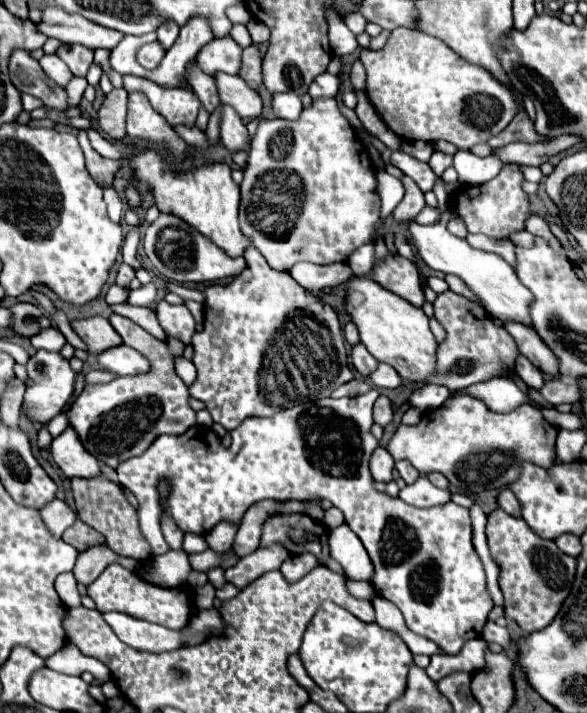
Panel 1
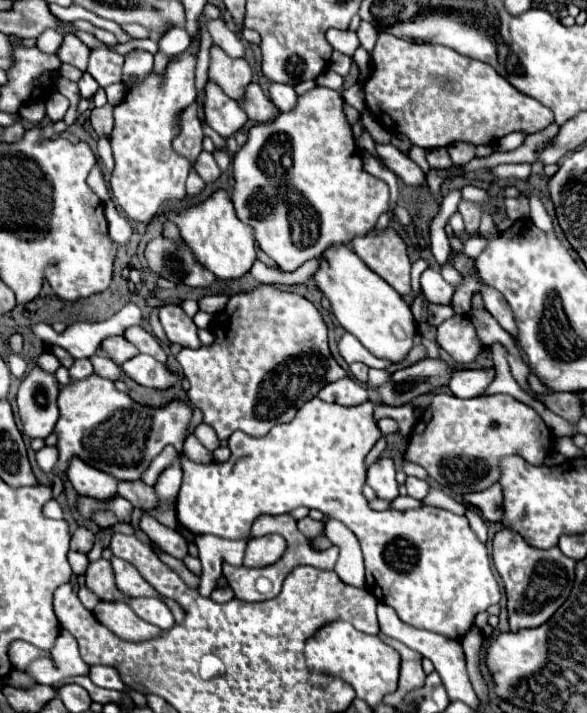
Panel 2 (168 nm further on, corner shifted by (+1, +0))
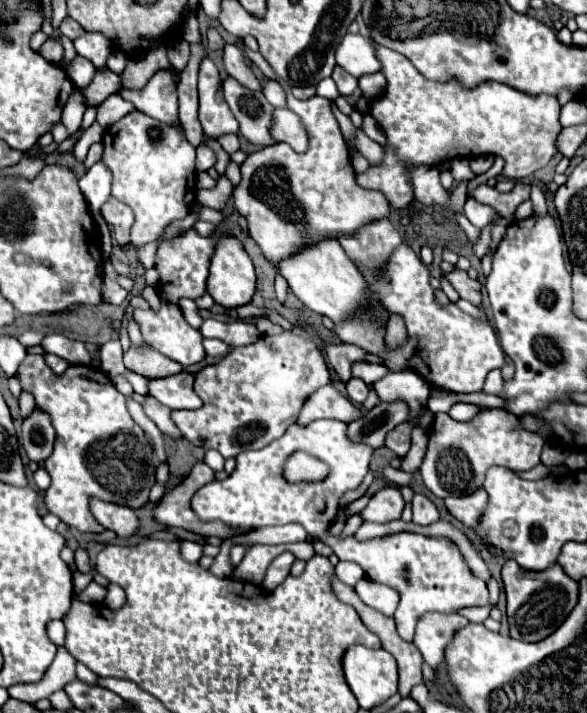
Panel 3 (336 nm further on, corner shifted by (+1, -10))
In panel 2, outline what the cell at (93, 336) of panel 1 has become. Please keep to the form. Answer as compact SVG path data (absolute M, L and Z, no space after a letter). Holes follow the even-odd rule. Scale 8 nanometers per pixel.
M112 336L108 340L102 342L102 348L118 362L118 364L124 364L126 360L134 358L138 354L138 348L132 346L126 338L120 338L120 336Z

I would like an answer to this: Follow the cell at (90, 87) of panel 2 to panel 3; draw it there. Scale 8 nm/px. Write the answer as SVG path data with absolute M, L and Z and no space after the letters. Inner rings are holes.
M74 90L64 106L64 112L62 112L62 122L66 124L68 128L68 134L72 136L80 124L82 124L82 116L84 116L84 110L86 110L86 102L84 102L84 94L82 90Z

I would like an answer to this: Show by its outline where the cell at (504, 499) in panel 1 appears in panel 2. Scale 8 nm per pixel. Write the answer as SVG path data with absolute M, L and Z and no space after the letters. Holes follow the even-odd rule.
M492 484L490 488L482 490L482 492L474 492L474 494L468 494L464 496L464 500L478 508L482 512L482 516L488 520L488 522L500 522L502 520L502 488L500 484Z

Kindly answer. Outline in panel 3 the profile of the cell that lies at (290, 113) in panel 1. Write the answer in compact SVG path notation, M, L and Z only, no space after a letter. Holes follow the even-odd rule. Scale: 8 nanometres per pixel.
M268 80L266 84L264 84L264 96L266 96L266 100L274 106L274 108L286 108L288 106L288 102L286 102L286 92L284 92L284 88L276 82L276 80Z

